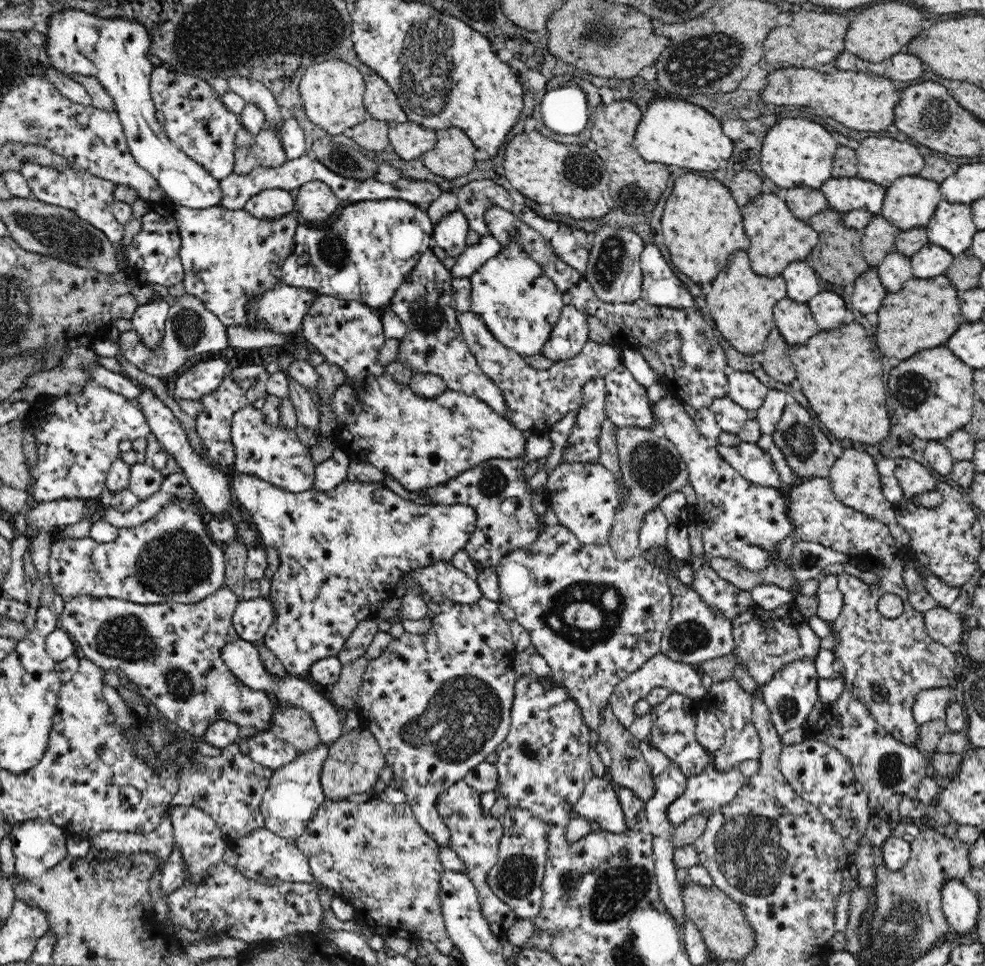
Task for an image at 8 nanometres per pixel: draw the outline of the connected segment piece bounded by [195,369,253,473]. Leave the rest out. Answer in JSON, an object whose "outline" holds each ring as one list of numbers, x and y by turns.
{"outline":[[230,369,226,370,224,372,224,380,220,382,220,386,216,390,212,390,210,394,204,394,199,399,200,403,202,403,202,412,195,417,196,433,200,437,206,459,228,473,232,467,232,460,235,458,234,446,231,440,231,425,234,414,238,410,253,405,248,402,245,390,240,387,239,381,240,379,233,378]]}

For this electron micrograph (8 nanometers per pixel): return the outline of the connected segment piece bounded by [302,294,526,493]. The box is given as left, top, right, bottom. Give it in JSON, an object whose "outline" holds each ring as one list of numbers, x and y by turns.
{"outline":[[319,294,302,318,302,334,323,356,324,362,340,367,346,375,344,382,335,389,331,402,339,422,332,439,336,449,342,450,351,461,369,462,385,476,396,479,407,491,421,493,446,486,452,478,458,478,480,462,524,457,526,436,475,394,448,389,436,398,423,398,414,394,409,385,387,374,386,365,379,364,377,357,387,339,378,309,358,301]]}

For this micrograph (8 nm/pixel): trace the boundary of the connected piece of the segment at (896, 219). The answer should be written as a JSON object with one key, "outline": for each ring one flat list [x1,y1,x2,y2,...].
{"outline":[[919,175,900,177,885,189,880,215,900,231,925,229,942,199,936,181]]}

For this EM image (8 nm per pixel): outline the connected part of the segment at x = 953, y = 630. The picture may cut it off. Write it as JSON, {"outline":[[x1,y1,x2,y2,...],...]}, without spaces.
{"outline":[[946,607,931,608,923,613,924,624,931,638,949,648,961,647,965,618]]}

